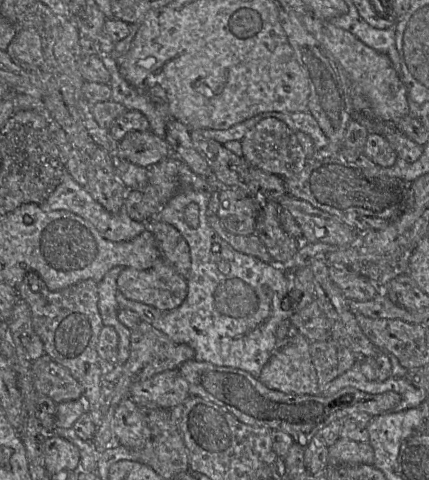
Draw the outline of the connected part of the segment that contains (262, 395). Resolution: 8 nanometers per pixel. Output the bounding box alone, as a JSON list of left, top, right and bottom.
[179,360,401,448]

